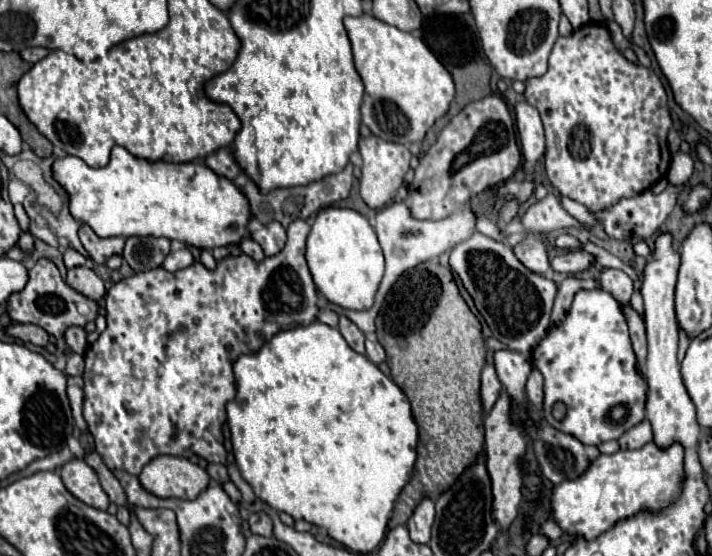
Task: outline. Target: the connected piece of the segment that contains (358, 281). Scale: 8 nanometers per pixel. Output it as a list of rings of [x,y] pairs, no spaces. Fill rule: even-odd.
[[[328,206],[318,212],[306,244],[306,260],[316,288],[348,310],[368,310],[384,274],[384,256],[368,218],[352,208]]]

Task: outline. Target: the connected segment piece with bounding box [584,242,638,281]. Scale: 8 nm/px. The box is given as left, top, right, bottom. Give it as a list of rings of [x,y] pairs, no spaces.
[[[590,242],[585,243],[584,248],[585,251],[595,256],[597,262],[599,262],[598,265],[603,267],[622,269],[630,276],[633,281],[638,279],[638,276],[633,268],[630,268],[630,266],[624,264],[619,258],[615,257],[605,249],[602,249]]]

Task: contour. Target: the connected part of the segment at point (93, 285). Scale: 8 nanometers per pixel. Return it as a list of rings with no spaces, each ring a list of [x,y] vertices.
[[[78,266],[78,268],[68,270],[66,282],[74,290],[78,290],[80,294],[84,294],[84,296],[88,296],[92,300],[100,300],[106,294],[106,286],[104,286],[102,278],[88,266]]]

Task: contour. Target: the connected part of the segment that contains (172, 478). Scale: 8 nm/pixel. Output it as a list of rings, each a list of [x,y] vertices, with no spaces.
[[[156,456],[142,474],[140,484],[160,498],[194,500],[210,484],[210,476],[198,464],[180,456]]]

